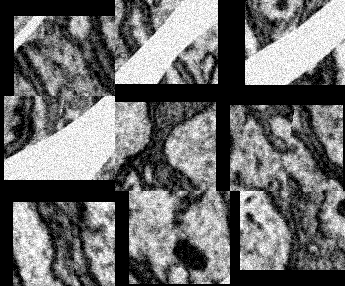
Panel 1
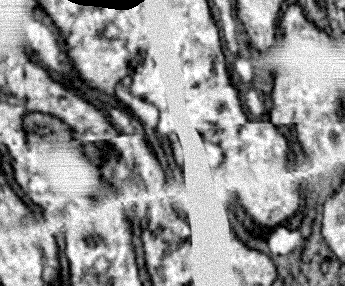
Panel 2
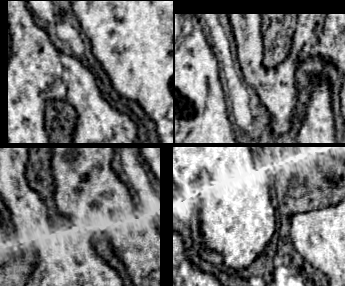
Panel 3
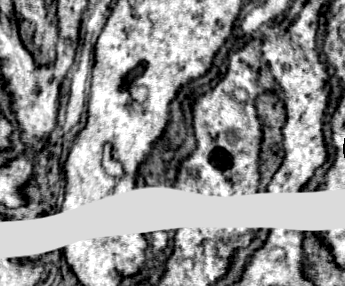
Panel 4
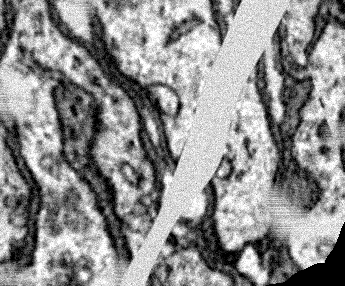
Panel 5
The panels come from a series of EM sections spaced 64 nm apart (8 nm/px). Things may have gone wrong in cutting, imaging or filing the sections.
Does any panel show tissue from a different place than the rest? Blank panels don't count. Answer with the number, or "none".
none

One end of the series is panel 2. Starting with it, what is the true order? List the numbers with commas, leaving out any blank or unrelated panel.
2, 5, 1, 3, 4

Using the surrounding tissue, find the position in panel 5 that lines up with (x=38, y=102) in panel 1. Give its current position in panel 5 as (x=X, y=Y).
(x=38, y=194)

